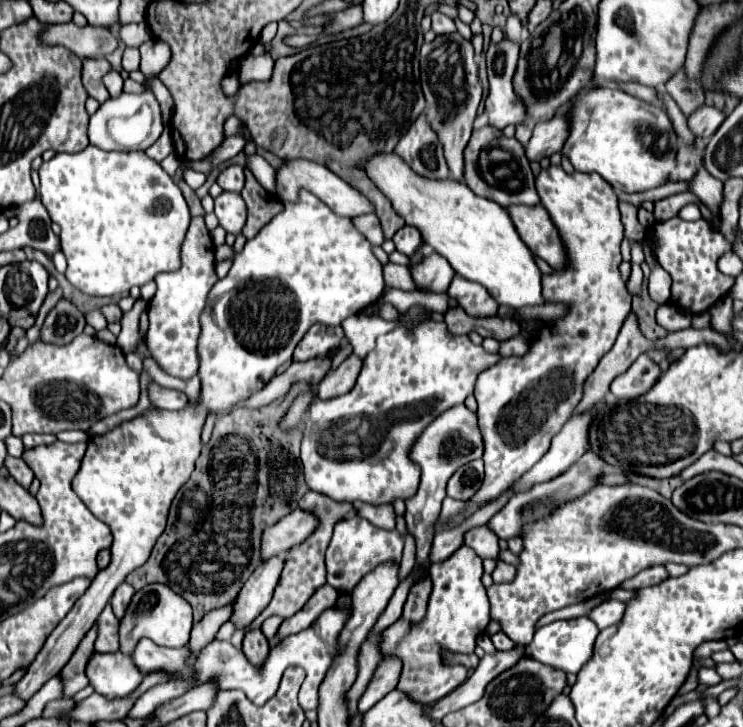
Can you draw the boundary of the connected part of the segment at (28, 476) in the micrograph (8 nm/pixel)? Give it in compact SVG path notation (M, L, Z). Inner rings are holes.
M7 455L4 460L4 466L21 486L27 490L29 489L35 476L21 457L15 458Z

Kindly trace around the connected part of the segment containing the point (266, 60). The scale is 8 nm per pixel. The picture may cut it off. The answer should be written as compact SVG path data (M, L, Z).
M269 54L265 56L245 56L239 60L239 80L241 84L249 80L271 80L273 74L273 58Z

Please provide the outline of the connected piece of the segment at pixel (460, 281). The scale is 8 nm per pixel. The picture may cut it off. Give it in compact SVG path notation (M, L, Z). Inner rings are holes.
M455 276L447 294L463 306L463 310L471 316L491 316L497 312L499 304L491 298L487 288L479 282L465 280L461 276Z

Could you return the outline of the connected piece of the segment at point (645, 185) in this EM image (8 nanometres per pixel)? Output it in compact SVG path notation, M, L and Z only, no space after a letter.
M611 86L581 90L571 106L571 134L563 154L577 172L597 172L615 192L645 192L671 180L679 138L667 112Z

